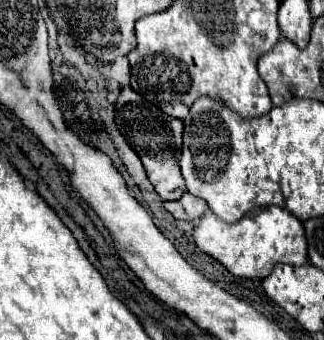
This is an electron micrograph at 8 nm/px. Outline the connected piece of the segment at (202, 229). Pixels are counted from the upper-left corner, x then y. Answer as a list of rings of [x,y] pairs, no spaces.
[[[279,207],[253,209],[253,217],[247,215],[237,223],[225,223],[207,211],[195,225],[193,237],[203,253],[211,255],[225,265],[229,273],[243,279],[265,279],[277,263],[307,263],[307,239],[303,223],[287,209]]]

